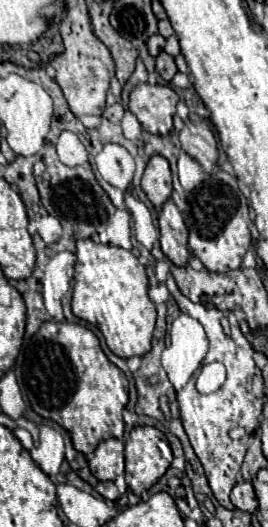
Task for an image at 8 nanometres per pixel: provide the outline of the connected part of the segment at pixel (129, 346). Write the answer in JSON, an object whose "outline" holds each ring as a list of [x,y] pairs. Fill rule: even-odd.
{"outline":[[[78,240],[72,288],[72,312],[78,318],[100,328],[108,348],[120,356],[144,356],[152,350],[152,332],[156,322],[156,306],[148,298],[148,278],[138,258],[112,244],[96,244]]]}

